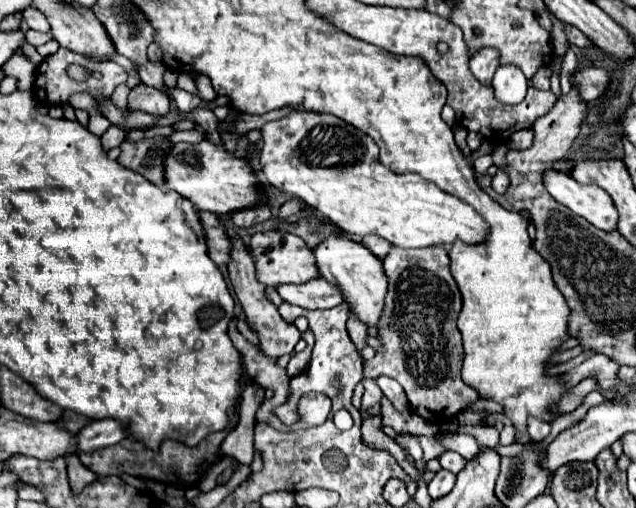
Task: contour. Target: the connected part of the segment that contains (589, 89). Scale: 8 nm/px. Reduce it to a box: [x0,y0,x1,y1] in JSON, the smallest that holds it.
[573,67,609,101]

